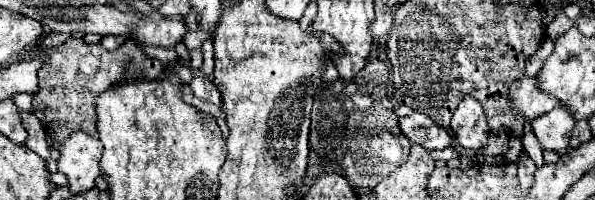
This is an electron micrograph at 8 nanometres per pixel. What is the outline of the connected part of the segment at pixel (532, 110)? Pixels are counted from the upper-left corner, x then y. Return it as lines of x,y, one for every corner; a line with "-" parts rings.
526,75
522,79
518,79
516,83
512,83
506,97
510,101
510,107
524,115
522,117
524,125
534,121
536,117
548,113
550,109
554,109
558,105
556,97
550,97
550,95
538,91
536,89
536,79
526,77

